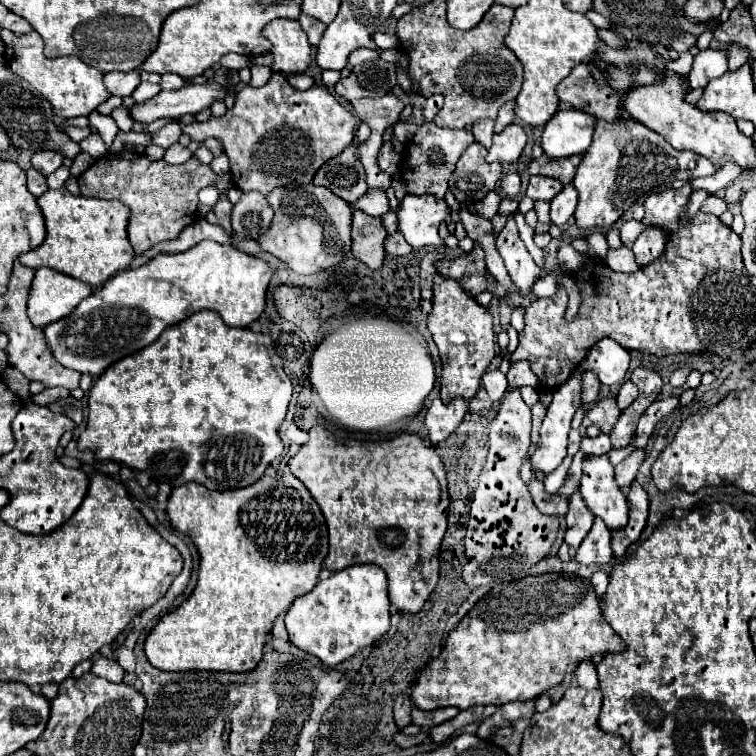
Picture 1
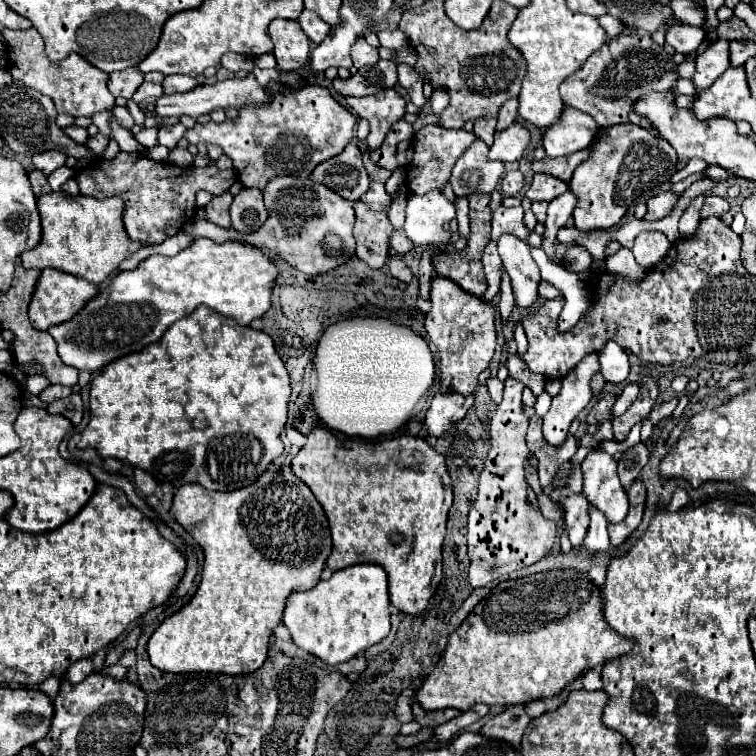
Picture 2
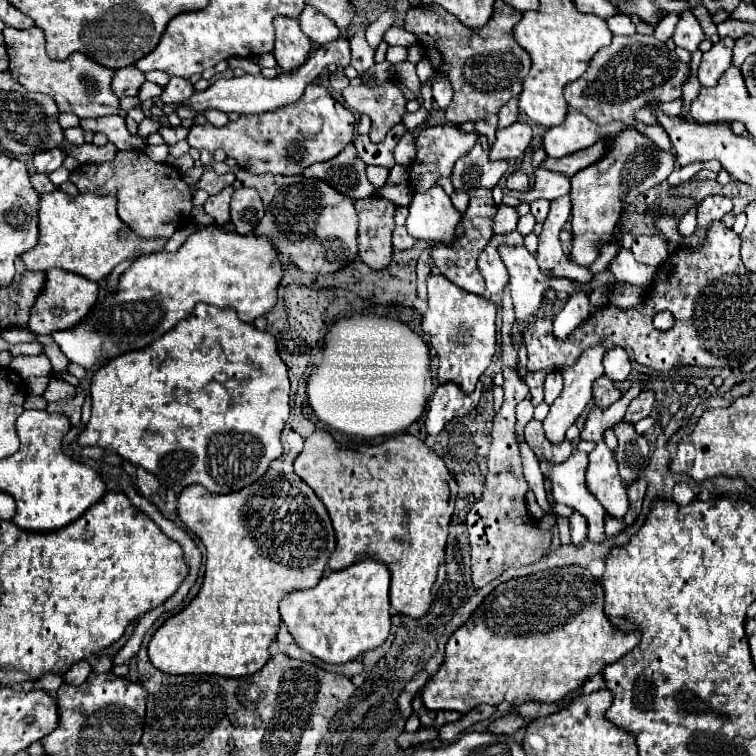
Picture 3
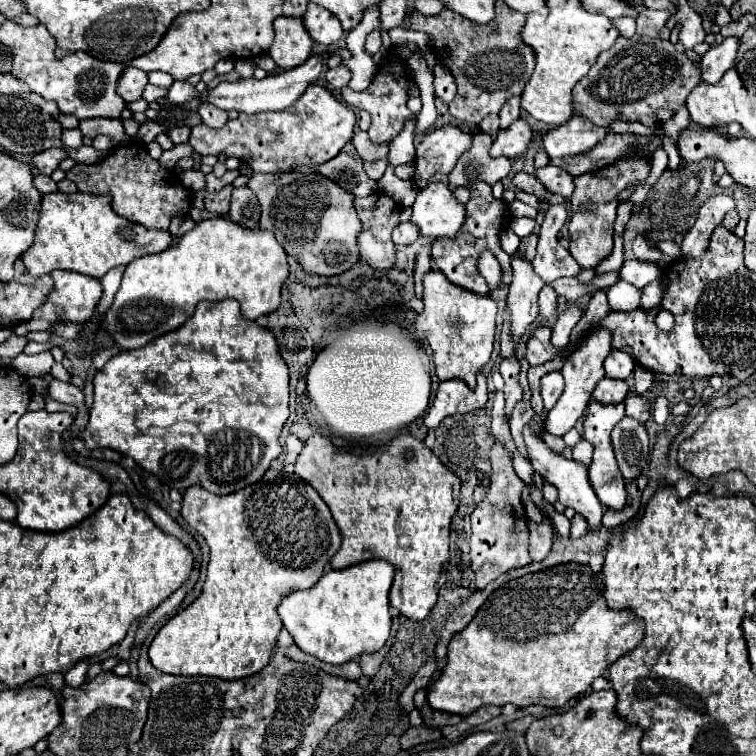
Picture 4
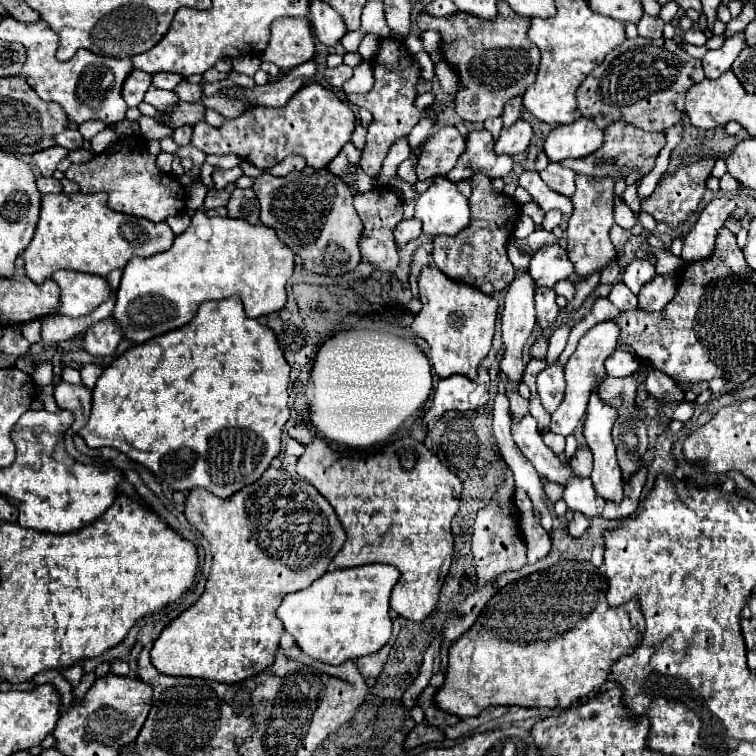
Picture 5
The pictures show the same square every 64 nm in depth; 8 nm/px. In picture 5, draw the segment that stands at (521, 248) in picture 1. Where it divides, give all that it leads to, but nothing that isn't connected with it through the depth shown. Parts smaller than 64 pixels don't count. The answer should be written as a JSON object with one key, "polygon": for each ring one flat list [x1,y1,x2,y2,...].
{"polygon":[[518,270,514,282,506,290,506,300,504,300,504,310,502,310,502,340,504,340,504,358,500,362,500,370,504,376,512,382,522,380,522,372,526,364,522,362,522,348,528,342,532,328,536,324,536,310,534,310,534,294,536,294,536,284,532,284,532,276,528,276,528,270]]}

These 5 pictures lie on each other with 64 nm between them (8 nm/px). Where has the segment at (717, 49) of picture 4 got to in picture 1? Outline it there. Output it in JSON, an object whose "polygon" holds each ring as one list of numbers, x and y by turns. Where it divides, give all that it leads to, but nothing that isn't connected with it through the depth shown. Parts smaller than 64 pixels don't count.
{"polygon":[[702,50,698,56,694,56,694,64,688,76,690,88,704,88,710,80,726,74,726,52,724,50]]}

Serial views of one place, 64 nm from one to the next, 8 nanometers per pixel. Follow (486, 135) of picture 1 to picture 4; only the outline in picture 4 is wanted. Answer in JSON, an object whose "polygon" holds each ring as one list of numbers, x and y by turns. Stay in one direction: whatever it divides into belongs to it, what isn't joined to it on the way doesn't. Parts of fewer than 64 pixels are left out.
{"polygon":[[486,116,486,118,480,122,478,130,482,130,482,132,490,134,490,136,492,136,492,140,494,140,494,138,496,138,496,132,500,130,500,124,498,124,498,116]]}

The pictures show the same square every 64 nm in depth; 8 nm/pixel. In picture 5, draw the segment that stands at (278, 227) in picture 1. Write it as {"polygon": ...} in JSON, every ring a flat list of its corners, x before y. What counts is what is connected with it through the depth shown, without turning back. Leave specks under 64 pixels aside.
{"polygon":[[304,168,276,178,268,172,260,174,252,190,260,200,260,222,274,228,278,238,302,258,306,270,314,274,346,274,360,262,358,240,362,236,362,220,354,210,352,190,326,168]]}

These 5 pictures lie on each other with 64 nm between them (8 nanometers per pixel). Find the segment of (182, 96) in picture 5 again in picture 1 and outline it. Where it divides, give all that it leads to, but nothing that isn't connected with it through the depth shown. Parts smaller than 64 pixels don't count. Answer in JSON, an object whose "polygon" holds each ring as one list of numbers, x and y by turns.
{"polygon":[[164,74,160,78,160,88,162,90,178,90,184,86,184,78,182,76,174,76,174,74]]}

